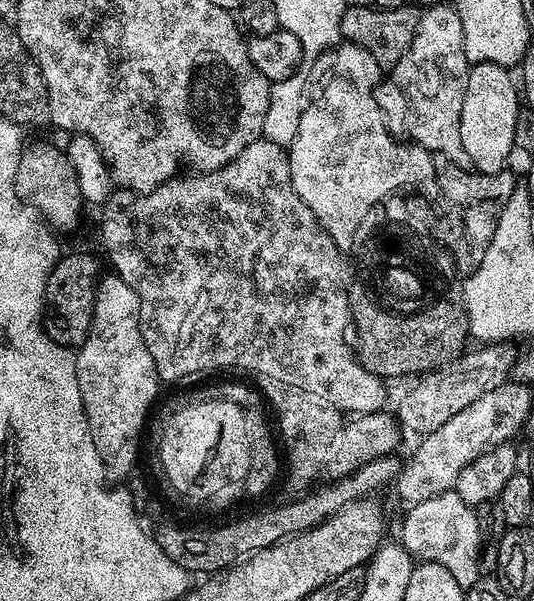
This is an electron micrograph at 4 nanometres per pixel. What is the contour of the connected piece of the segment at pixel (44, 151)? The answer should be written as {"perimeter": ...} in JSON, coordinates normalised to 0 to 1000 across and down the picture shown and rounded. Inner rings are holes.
{"perimeter":[[[64,240],[58,246],[54,241],[43,251],[37,276],[30,283],[30,323],[73,361],[84,363],[96,374],[101,371],[116,386],[131,386],[144,376],[146,364],[154,359],[154,346],[157,348],[157,334],[150,319],[150,303],[142,296],[142,283],[135,283],[135,270],[110,241],[107,246],[101,240]]]}

